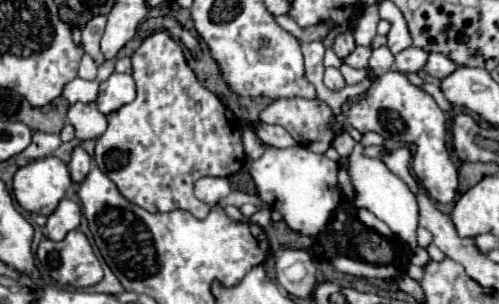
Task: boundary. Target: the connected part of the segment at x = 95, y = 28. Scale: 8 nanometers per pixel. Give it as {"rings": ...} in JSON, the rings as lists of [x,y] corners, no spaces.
{"rings":[[[95,16],[87,22],[87,26],[83,28],[83,50],[95,58],[97,64],[103,64],[103,54],[99,50],[99,40],[101,40],[101,34],[105,30],[105,24],[107,24],[107,18],[105,16]]]}

